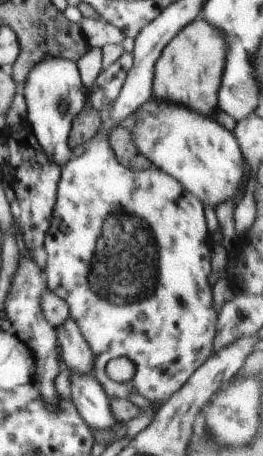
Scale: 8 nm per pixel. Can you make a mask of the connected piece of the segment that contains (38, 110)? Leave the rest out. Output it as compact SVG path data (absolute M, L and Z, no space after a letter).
M48 55L29 70L20 92L27 103L26 119L44 154L59 167L65 166L71 159L68 139L73 120L87 102L87 90L80 80L77 64L68 59Z

